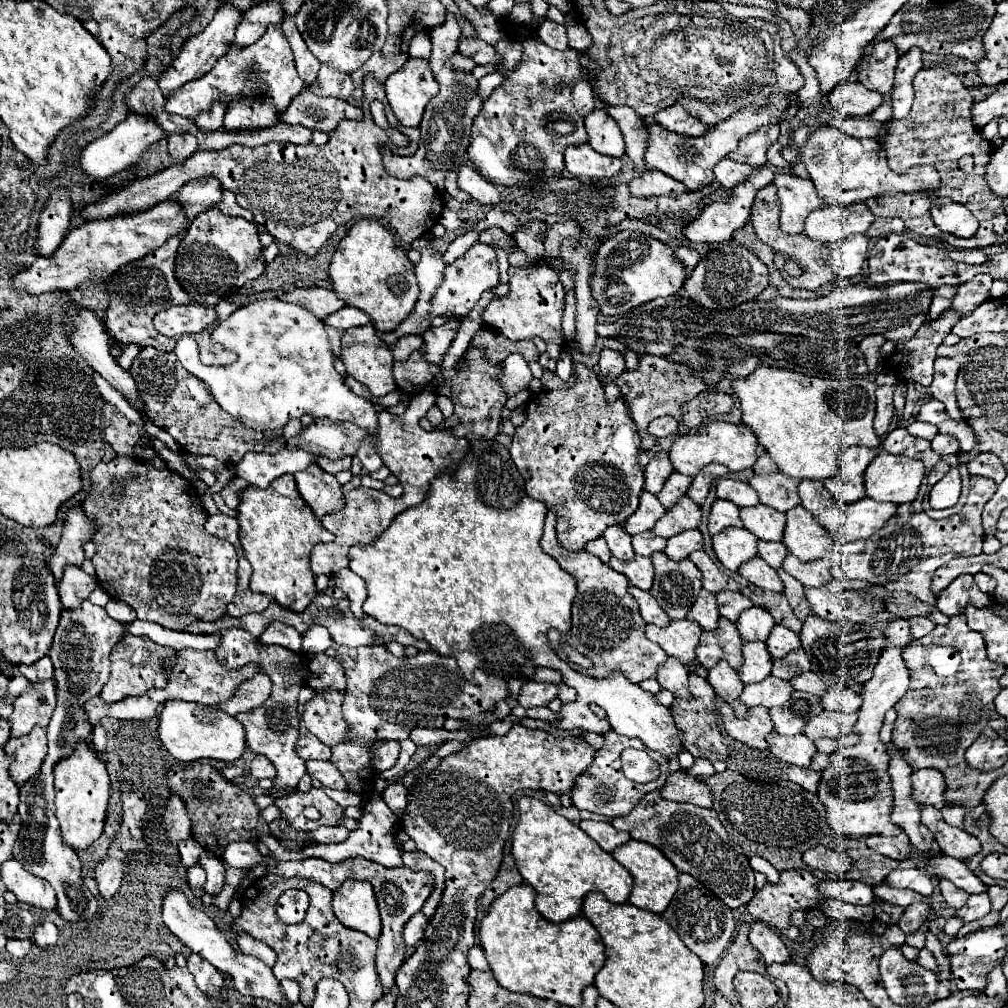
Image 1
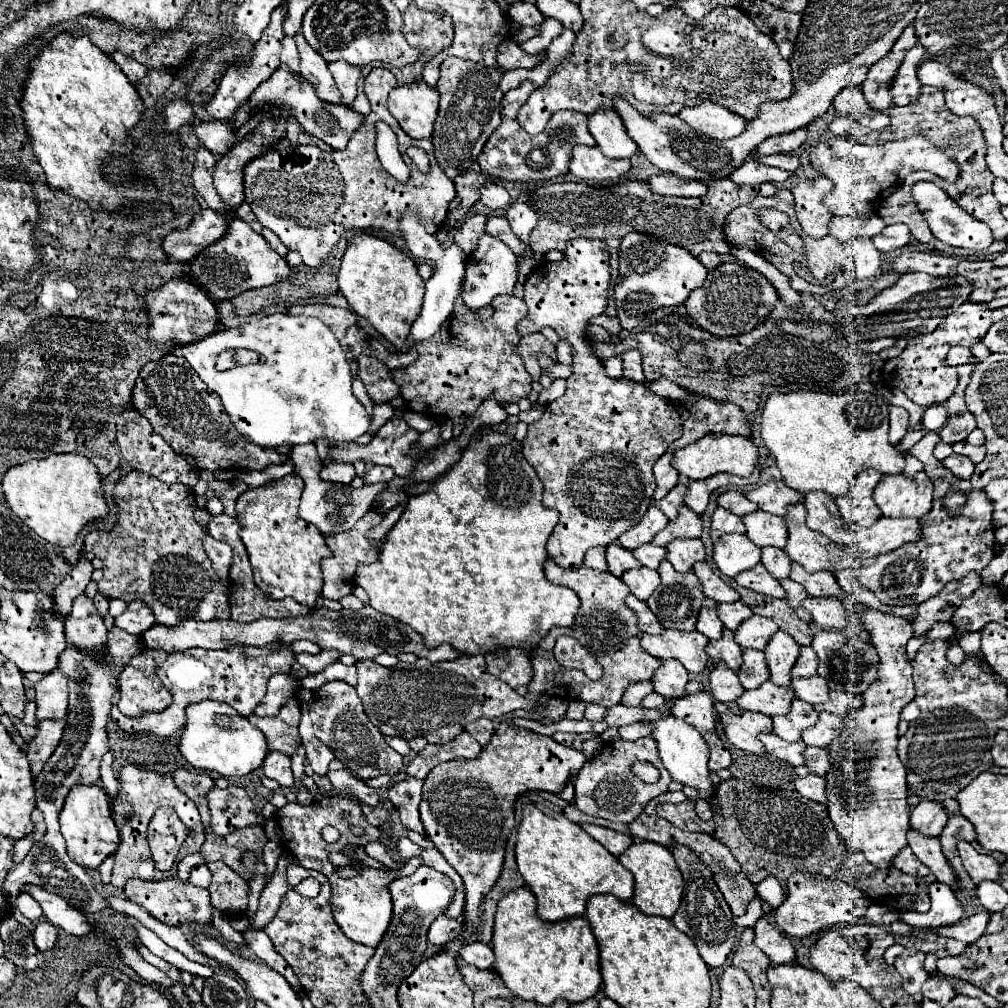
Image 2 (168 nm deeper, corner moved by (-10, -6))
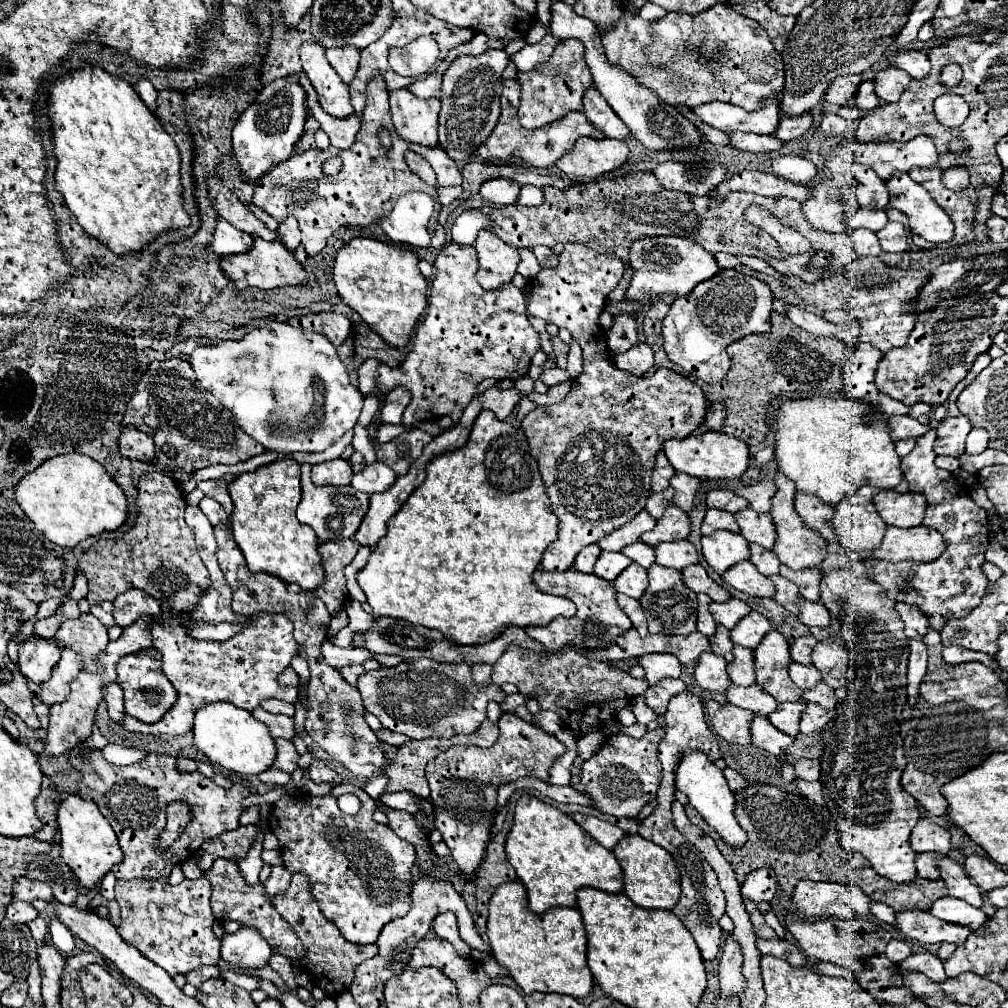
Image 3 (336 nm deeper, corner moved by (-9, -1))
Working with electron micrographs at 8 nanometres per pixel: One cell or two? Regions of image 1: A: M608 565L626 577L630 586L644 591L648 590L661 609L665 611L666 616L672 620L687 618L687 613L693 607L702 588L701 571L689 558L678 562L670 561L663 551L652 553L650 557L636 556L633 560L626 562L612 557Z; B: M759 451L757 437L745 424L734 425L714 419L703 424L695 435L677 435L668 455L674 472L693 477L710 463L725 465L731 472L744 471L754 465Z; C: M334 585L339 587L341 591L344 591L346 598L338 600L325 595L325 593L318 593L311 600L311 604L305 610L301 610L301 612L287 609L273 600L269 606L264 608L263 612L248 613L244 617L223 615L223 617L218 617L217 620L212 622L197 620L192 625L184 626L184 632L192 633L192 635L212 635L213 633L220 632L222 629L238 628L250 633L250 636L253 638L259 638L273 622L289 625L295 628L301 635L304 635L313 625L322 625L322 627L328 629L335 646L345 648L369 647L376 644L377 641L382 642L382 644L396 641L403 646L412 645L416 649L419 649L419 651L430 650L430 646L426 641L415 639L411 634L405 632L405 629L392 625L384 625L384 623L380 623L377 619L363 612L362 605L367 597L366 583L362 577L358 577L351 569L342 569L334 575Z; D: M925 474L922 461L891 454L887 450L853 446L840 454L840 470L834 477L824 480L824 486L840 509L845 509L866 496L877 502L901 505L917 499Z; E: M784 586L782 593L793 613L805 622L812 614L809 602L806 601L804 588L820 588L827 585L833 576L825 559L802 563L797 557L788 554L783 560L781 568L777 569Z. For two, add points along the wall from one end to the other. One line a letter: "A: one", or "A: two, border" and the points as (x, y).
A: two, border (650, 557), (653, 579), (648, 590)
B: one
C: two, border (346, 597), (350, 603), (350, 609), (358, 617), (365, 614)
D: two, border (879, 449), (863, 473), (863, 487), (866, 495)
E: two, border (781, 568), (794, 576), (802, 584), (803, 588)

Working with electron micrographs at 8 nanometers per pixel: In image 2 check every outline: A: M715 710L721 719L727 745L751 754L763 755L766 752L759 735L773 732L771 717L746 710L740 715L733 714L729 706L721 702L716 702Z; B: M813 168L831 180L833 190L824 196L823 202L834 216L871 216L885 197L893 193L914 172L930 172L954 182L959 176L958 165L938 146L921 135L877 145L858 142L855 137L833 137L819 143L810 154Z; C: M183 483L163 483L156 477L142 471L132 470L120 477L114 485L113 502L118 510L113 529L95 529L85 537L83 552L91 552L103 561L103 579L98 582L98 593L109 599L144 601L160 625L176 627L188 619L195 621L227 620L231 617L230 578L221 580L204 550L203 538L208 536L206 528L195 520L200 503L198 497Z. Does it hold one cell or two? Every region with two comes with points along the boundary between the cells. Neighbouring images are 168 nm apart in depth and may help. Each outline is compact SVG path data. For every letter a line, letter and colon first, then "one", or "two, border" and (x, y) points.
A: one
B: one
C: one

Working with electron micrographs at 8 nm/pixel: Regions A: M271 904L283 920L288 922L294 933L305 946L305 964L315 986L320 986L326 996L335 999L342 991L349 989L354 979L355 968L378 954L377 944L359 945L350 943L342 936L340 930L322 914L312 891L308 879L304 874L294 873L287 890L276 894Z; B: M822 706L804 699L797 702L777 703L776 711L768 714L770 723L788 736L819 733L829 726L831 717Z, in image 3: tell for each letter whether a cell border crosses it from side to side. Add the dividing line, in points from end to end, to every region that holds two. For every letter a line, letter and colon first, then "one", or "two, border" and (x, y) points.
A: one
B: two, border (806, 702), (805, 708), (799, 717), (798, 726), (800, 732)

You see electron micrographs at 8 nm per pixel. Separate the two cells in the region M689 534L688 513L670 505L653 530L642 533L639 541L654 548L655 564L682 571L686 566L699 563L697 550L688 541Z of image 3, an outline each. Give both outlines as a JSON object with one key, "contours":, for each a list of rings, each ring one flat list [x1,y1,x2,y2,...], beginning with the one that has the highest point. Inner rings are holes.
{"contours":[[[670,505,660,520,657,520,653,530,641,534,639,541,650,546,657,546,662,542,672,542,677,540,687,540,690,534,690,520,688,513]],[[688,539,657,544,653,546,655,564,682,571,686,566,699,563,699,556,694,547]]]}

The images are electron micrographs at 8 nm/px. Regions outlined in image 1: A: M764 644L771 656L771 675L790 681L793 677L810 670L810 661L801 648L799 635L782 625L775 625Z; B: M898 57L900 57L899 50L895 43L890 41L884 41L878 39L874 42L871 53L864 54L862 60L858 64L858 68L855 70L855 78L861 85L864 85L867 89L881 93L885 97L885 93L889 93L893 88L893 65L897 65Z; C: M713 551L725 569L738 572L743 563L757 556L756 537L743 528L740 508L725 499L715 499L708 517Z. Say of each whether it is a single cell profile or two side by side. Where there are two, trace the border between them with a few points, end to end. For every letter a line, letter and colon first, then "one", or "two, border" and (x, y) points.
A: two, border (800, 648), (797, 647), (781, 658), (773, 660)
B: one
C: two, border (742, 527), (727, 526), (712, 535)

